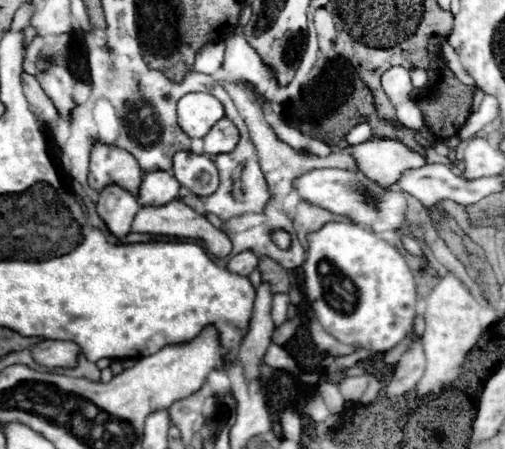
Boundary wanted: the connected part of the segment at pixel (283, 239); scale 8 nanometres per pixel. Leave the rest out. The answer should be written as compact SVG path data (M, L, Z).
M276 229L274 233L270 233L274 237L274 243L280 247L280 249L290 249L290 241L292 241L292 235L286 231L286 229Z

